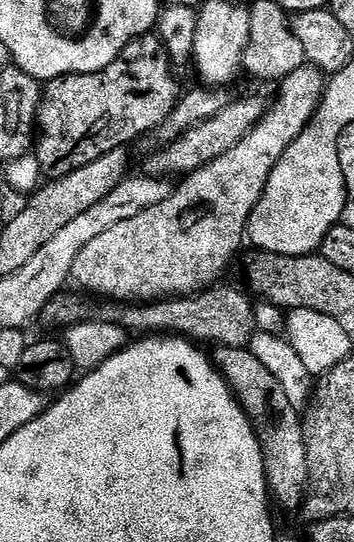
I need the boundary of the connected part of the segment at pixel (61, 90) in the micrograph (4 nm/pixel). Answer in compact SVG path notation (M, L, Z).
M148 32L127 45L125 56L119 57L98 74L69 74L65 78L55 78L43 86L43 99L39 101L39 121L37 141L33 147L41 172L48 179L69 176L85 164L93 164L97 156L105 156L122 146L130 147L134 138L142 134L158 131L165 116L173 112L181 97L179 82L175 79L173 63L164 42L154 33Z

